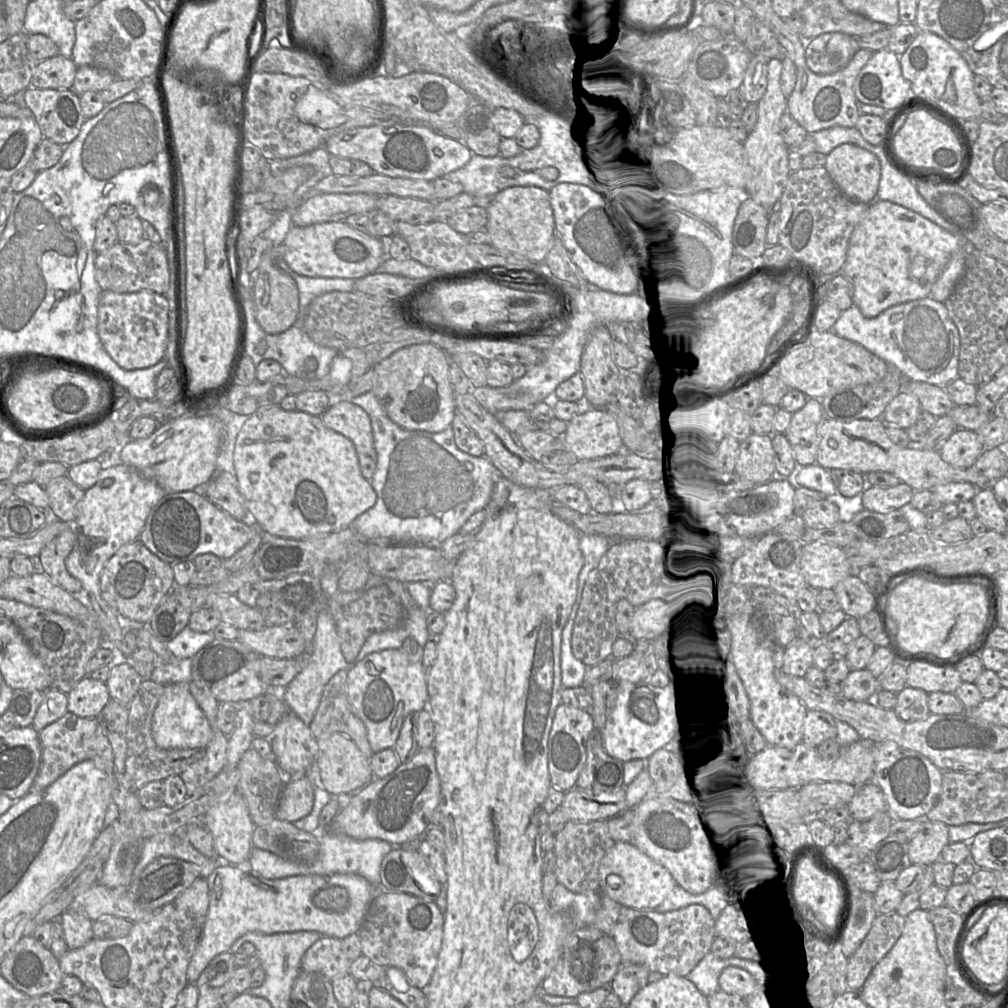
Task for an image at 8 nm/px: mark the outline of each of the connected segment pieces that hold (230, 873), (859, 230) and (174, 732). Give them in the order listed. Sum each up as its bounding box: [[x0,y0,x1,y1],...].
[[187,864,376,983],[841,199,965,318],[152,683,212,749]]

